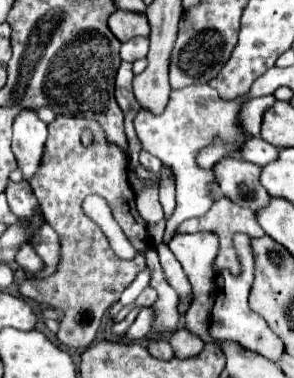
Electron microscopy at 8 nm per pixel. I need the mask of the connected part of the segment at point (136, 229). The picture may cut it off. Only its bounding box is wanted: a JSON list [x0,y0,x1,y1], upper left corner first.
[20,115,154,349]

